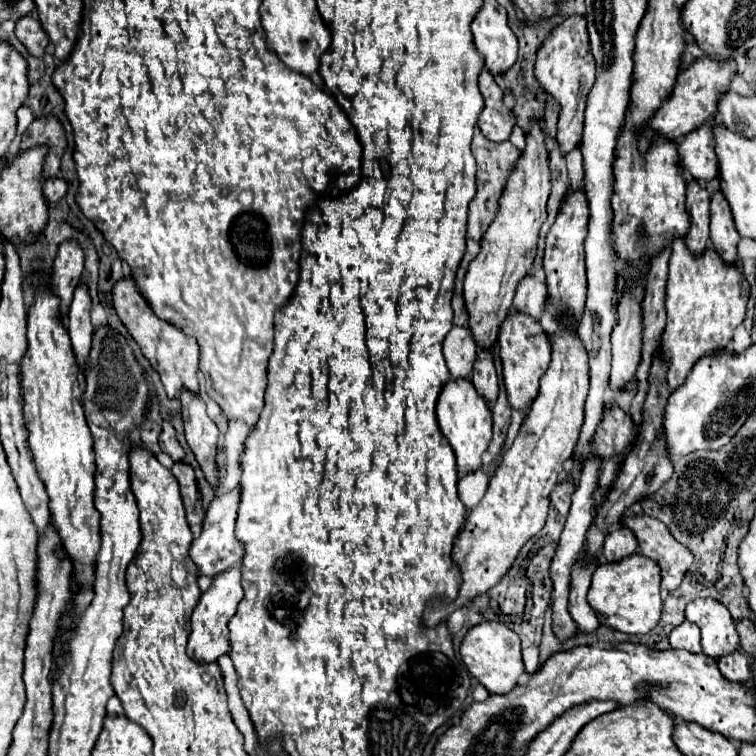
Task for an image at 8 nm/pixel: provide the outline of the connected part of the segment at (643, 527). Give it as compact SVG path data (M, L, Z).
M638 514L624 518L622 524L632 528L634 536L638 538L640 554L660 564L662 590L674 592L682 584L688 568L692 566L692 552L688 552L688 548L684 548L656 518Z

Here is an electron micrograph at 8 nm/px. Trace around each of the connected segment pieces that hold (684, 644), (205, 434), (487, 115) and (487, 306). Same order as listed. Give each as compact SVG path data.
M684 620L680 626L676 626L670 636L670 646L672 648L682 648L682 650L688 650L688 652L702 652L702 646L700 646L700 628L696 624L690 624L688 620Z
M182 392L180 402L182 402L182 416L184 416L188 446L192 448L198 464L202 466L206 480L212 486L216 486L218 484L218 474L216 474L218 426L206 414L206 402L200 392L196 396L192 396L190 392Z
M482 68L480 78L478 78L478 86L480 92L484 96L484 110L478 118L478 130L488 136L488 140L494 142L504 142L510 138L512 128L516 124L516 118L512 116L512 110L508 110L502 102L502 88L494 82L494 78L490 76L490 72L486 68Z
M532 120L532 128L526 132L526 148L522 150L520 160L516 160L508 176L508 184L504 186L504 192L500 196L496 220L492 220L488 232L484 232L484 240L480 240L480 256L472 260L468 276L464 278L464 300L466 310L470 314L468 326L472 330L476 344L488 346L478 348L472 370L472 382L478 394L482 394L490 404L494 404L498 398L498 378L490 348L498 338L500 324L508 316L508 308L512 306L518 282L530 272L532 262L536 258L538 234L548 218L546 214L548 196L550 196L550 156L546 150L546 128L544 124L536 124L536 120Z

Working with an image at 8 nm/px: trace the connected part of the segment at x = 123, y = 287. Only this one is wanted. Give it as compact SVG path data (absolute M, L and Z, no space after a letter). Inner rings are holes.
M134 276L122 278L116 282L112 290L112 304L120 316L120 320L126 324L128 332L134 336L138 346L142 348L142 354L150 360L152 368L158 370L162 384L166 388L168 398L176 398L180 388L188 388L192 392L198 390L198 344L192 340L192 336L180 332L174 324L168 324L166 320L160 320L148 302L144 302L144 296L136 288Z

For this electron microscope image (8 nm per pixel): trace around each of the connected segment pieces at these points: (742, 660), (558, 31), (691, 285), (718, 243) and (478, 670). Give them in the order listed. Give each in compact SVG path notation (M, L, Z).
M738 650L728 656L722 656L718 660L718 668L728 680L734 680L734 682L748 682L750 680L748 658L744 654L740 654Z
M570 16L550 30L538 50L534 74L540 86L550 92L562 106L558 120L558 142L562 146L562 152L568 154L582 140L586 96L594 84L594 58L590 54L590 40L584 16Z
M676 238L672 242L672 258L670 258L670 274L666 286L666 312L668 322L662 332L662 352L668 358L668 384L670 390L678 388L692 366L714 350L728 346L734 336L738 324L742 324L746 316L746 304L750 298L750 284L746 276L740 272L738 262L728 268L728 264L720 264L720 256L712 252L712 246L704 250L704 256L692 256L684 238Z
M720 190L712 194L710 212L712 212L712 216L710 216L712 244L724 262L734 262L738 258L736 244L740 240L740 234L736 232L736 228L732 224L732 212L728 208L728 200Z
M482 622L468 630L466 638L460 646L462 660L470 674L490 692L490 694L508 694L524 674L522 666L522 652L520 652L520 638L500 622Z

